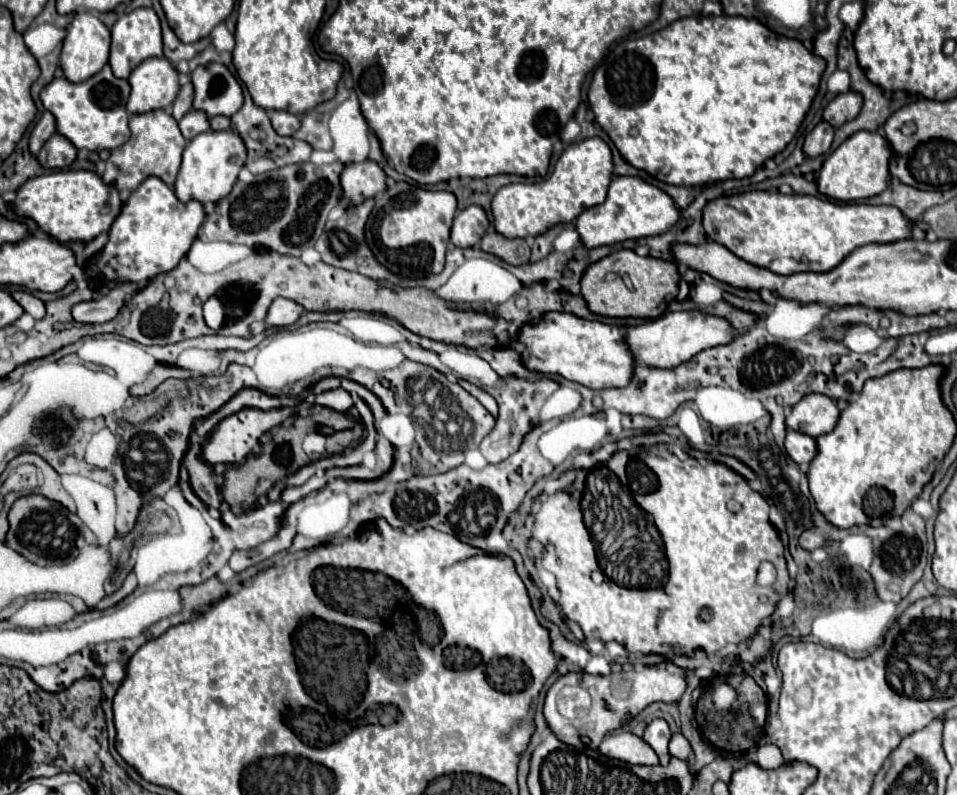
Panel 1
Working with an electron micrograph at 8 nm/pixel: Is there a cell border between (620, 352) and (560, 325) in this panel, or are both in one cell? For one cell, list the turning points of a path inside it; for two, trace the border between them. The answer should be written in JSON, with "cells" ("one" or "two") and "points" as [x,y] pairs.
{"cells":"one","points":[[580,331]]}

